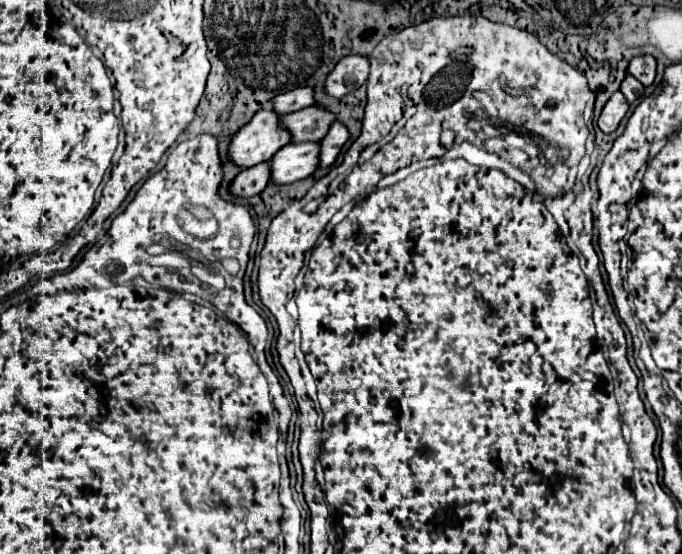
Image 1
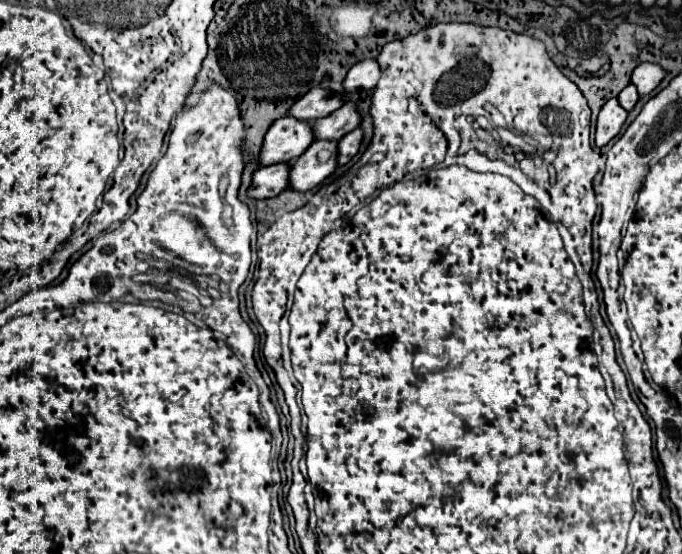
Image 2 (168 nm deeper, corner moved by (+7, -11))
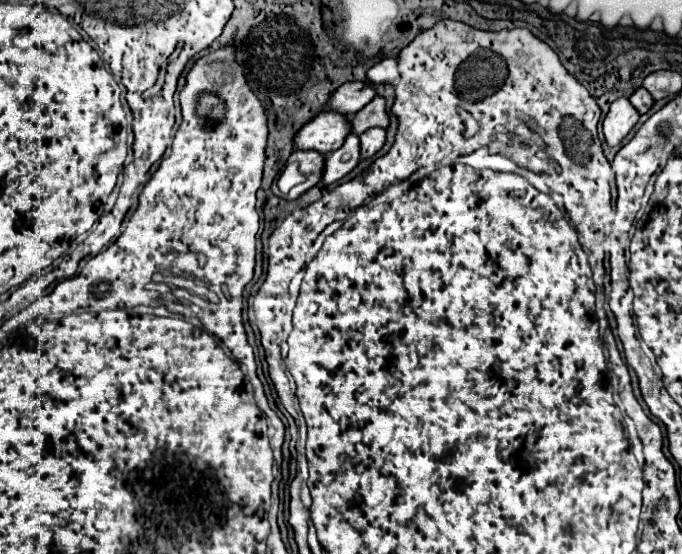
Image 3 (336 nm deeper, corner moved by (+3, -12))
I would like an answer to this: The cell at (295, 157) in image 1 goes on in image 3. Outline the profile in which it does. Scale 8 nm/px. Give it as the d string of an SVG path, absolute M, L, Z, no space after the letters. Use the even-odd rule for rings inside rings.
M350 134L344 144L324 156L324 170L322 170L322 184L334 184L342 176L346 176L356 164L360 162L360 140L356 134Z

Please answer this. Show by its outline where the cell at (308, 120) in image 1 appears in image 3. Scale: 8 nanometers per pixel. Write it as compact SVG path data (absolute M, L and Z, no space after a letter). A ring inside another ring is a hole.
M376 96L372 102L368 102L362 110L358 110L352 118L350 118L350 128L354 134L362 134L366 132L368 128L374 128L374 126L382 126L386 128L388 126L388 112L384 108L384 98L382 96Z

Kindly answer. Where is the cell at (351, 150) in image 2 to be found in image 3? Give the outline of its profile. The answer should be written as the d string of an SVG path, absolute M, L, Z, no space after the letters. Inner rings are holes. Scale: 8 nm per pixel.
M370 128L368 132L364 132L360 136L360 158L370 158L374 156L386 138L386 130L384 128Z

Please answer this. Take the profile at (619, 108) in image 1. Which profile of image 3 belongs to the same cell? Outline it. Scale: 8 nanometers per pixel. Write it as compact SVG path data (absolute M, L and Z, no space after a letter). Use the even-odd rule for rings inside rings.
M618 98L610 104L610 110L602 122L604 138L608 146L618 146L624 136L632 130L632 126L638 122L640 114L636 108L628 102L628 98Z

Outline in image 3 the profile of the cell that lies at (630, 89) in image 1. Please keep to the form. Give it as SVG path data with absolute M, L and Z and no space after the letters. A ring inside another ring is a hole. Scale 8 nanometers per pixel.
M638 88L632 96L630 96L630 104L640 112L640 114L644 114L644 112L648 112L648 108L652 106L652 98L648 96L648 92L644 90L644 88Z

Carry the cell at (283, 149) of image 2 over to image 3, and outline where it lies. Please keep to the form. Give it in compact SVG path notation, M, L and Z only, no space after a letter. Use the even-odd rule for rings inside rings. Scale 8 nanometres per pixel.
M324 110L322 114L308 120L294 134L294 150L316 150L320 154L328 154L340 148L340 144L348 134L350 124L346 116Z

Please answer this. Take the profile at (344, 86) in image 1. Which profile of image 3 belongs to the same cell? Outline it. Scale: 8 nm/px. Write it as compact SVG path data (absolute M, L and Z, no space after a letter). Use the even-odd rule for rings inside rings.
M394 58L374 64L366 74L366 80L370 84L392 84L396 78L398 78L398 66Z

